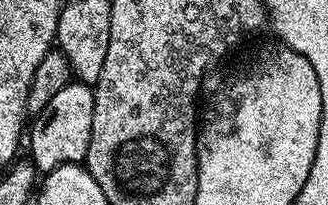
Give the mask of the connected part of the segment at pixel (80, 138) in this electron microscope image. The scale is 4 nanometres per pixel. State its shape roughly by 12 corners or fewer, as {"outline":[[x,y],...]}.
{"outline":[[72,81],[29,127],[36,172],[86,160],[95,92]]}

